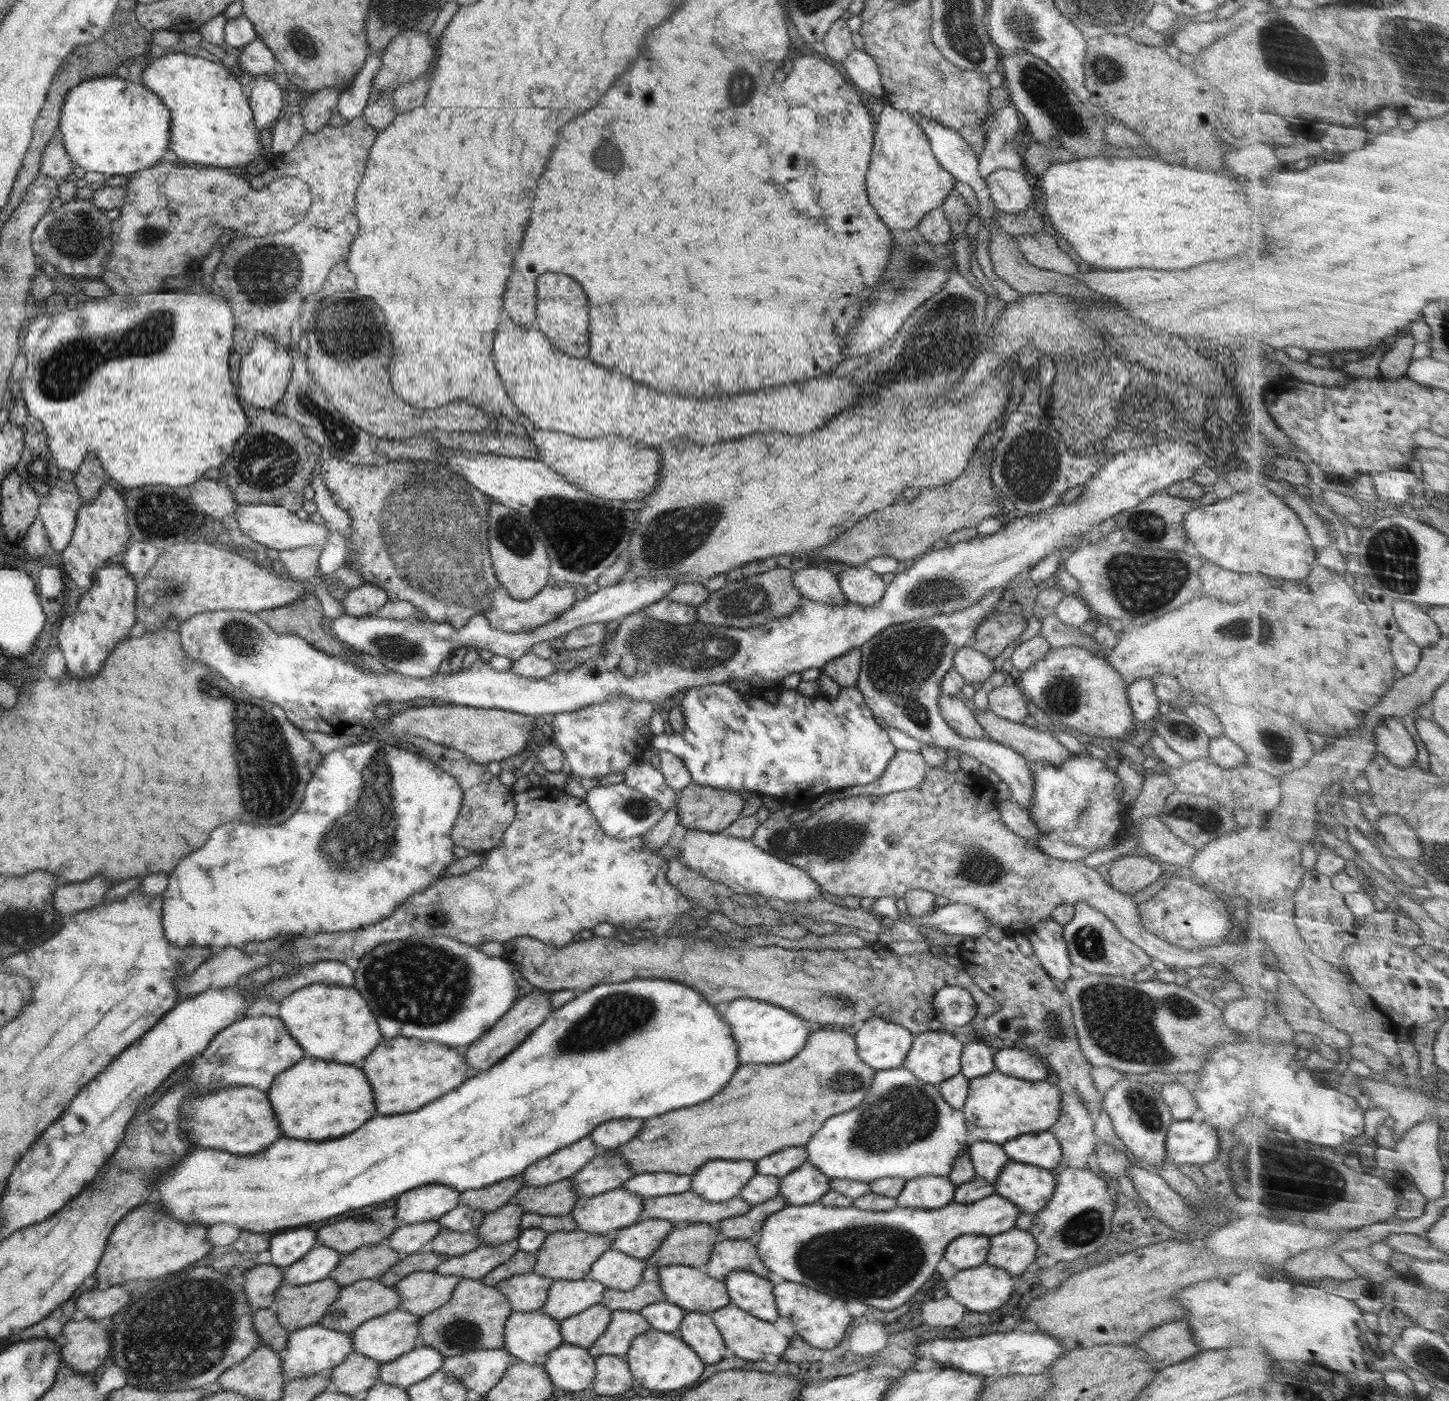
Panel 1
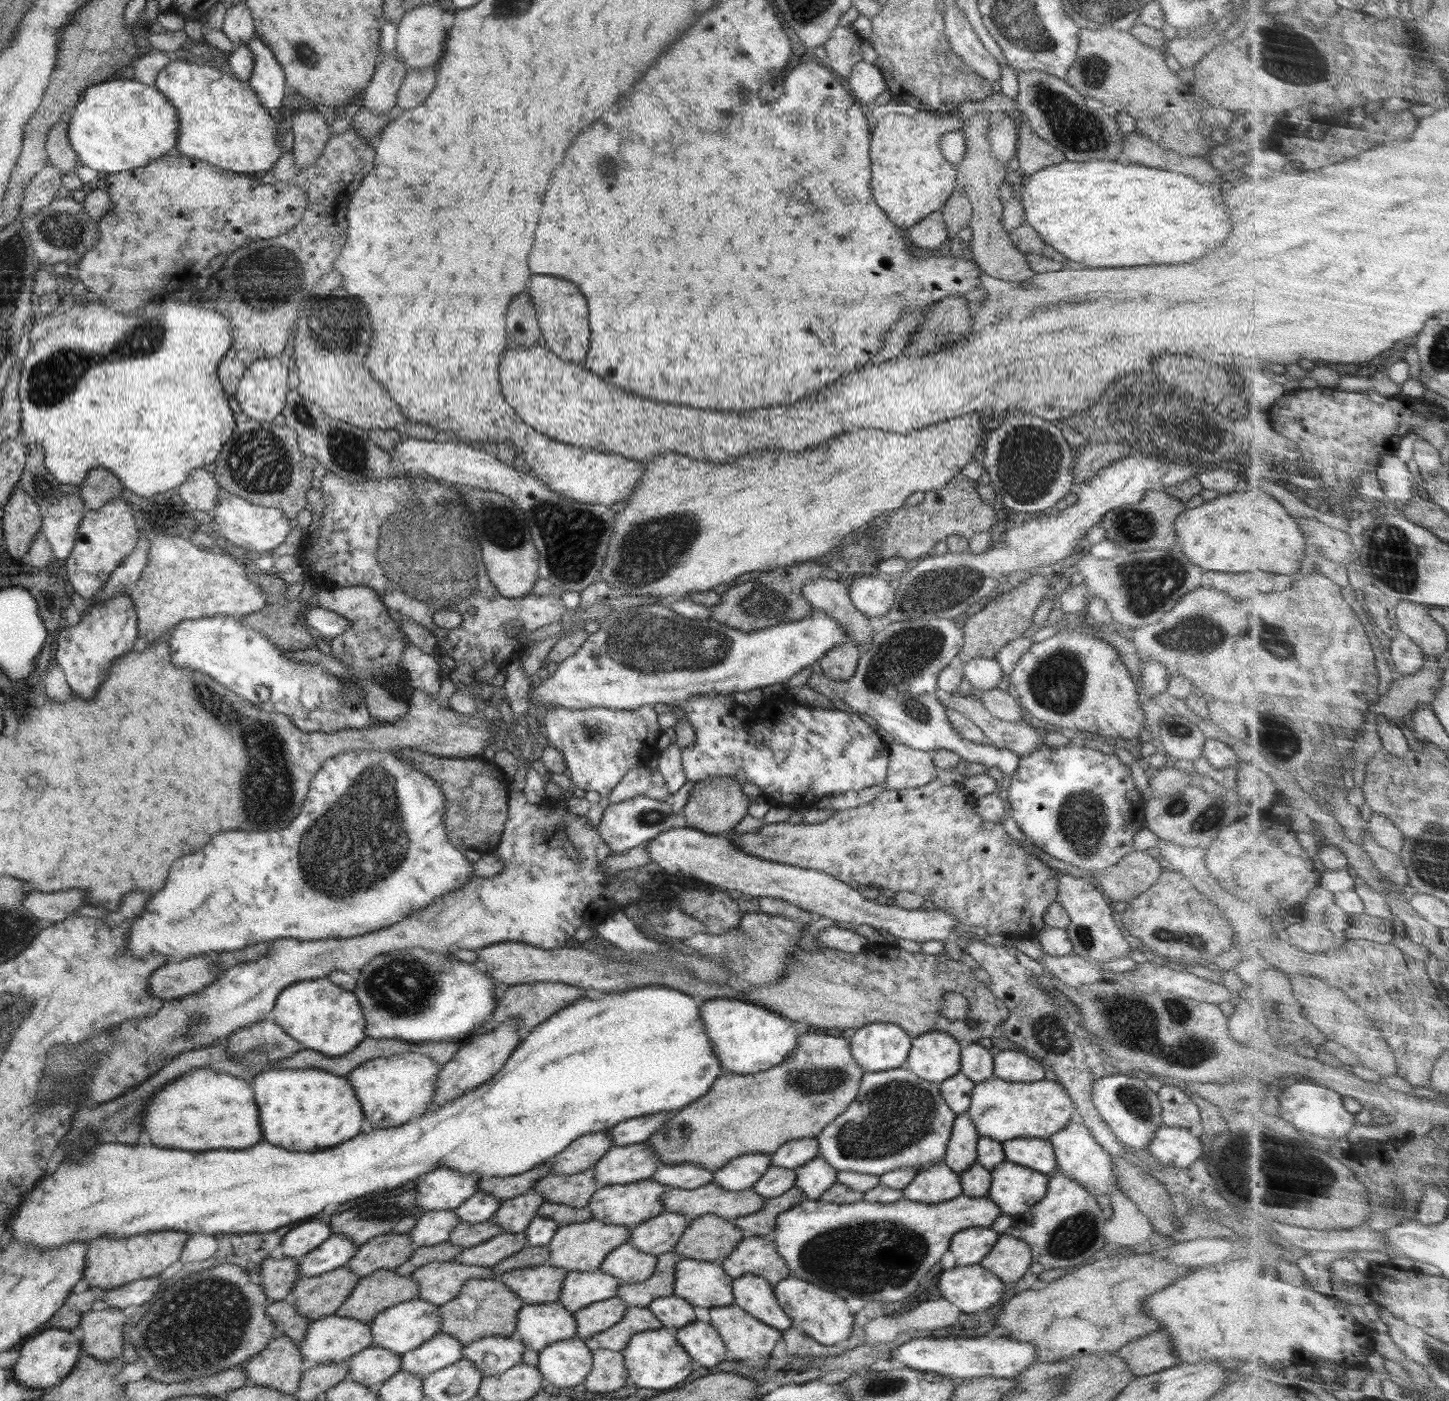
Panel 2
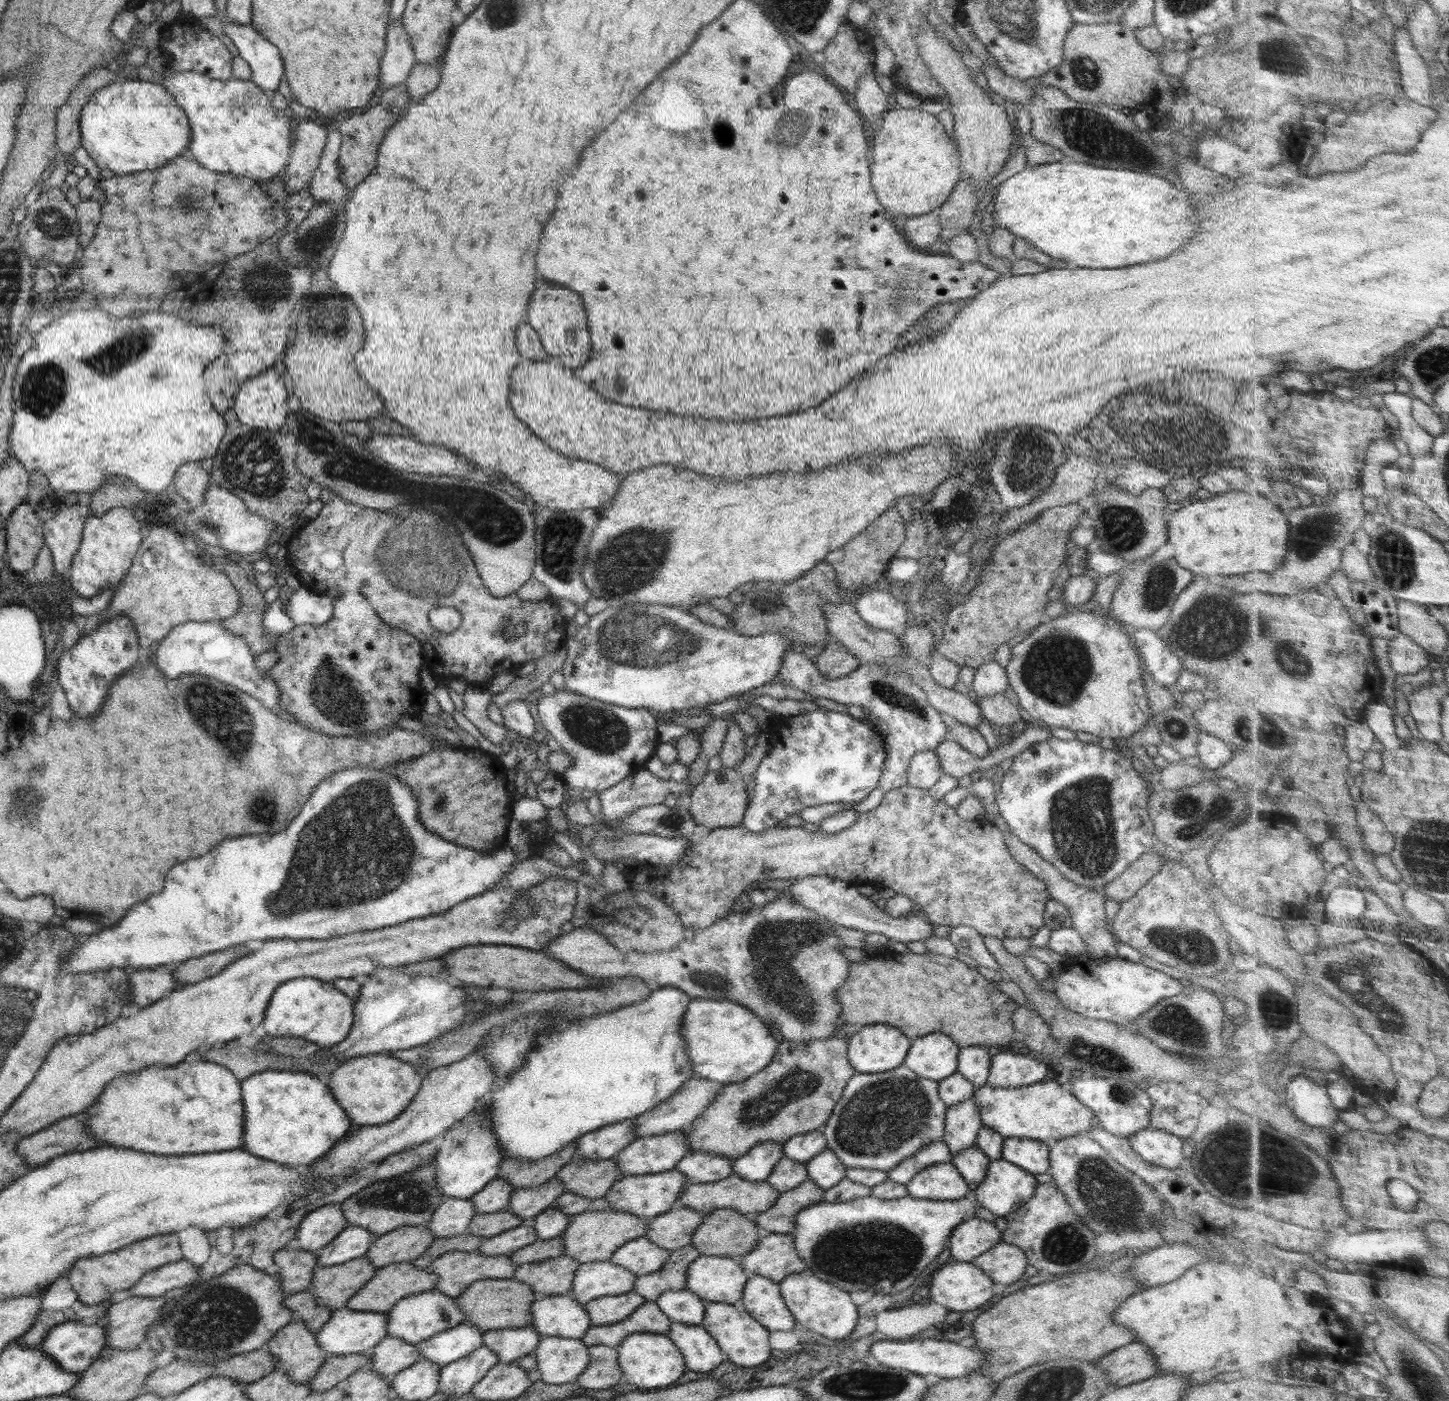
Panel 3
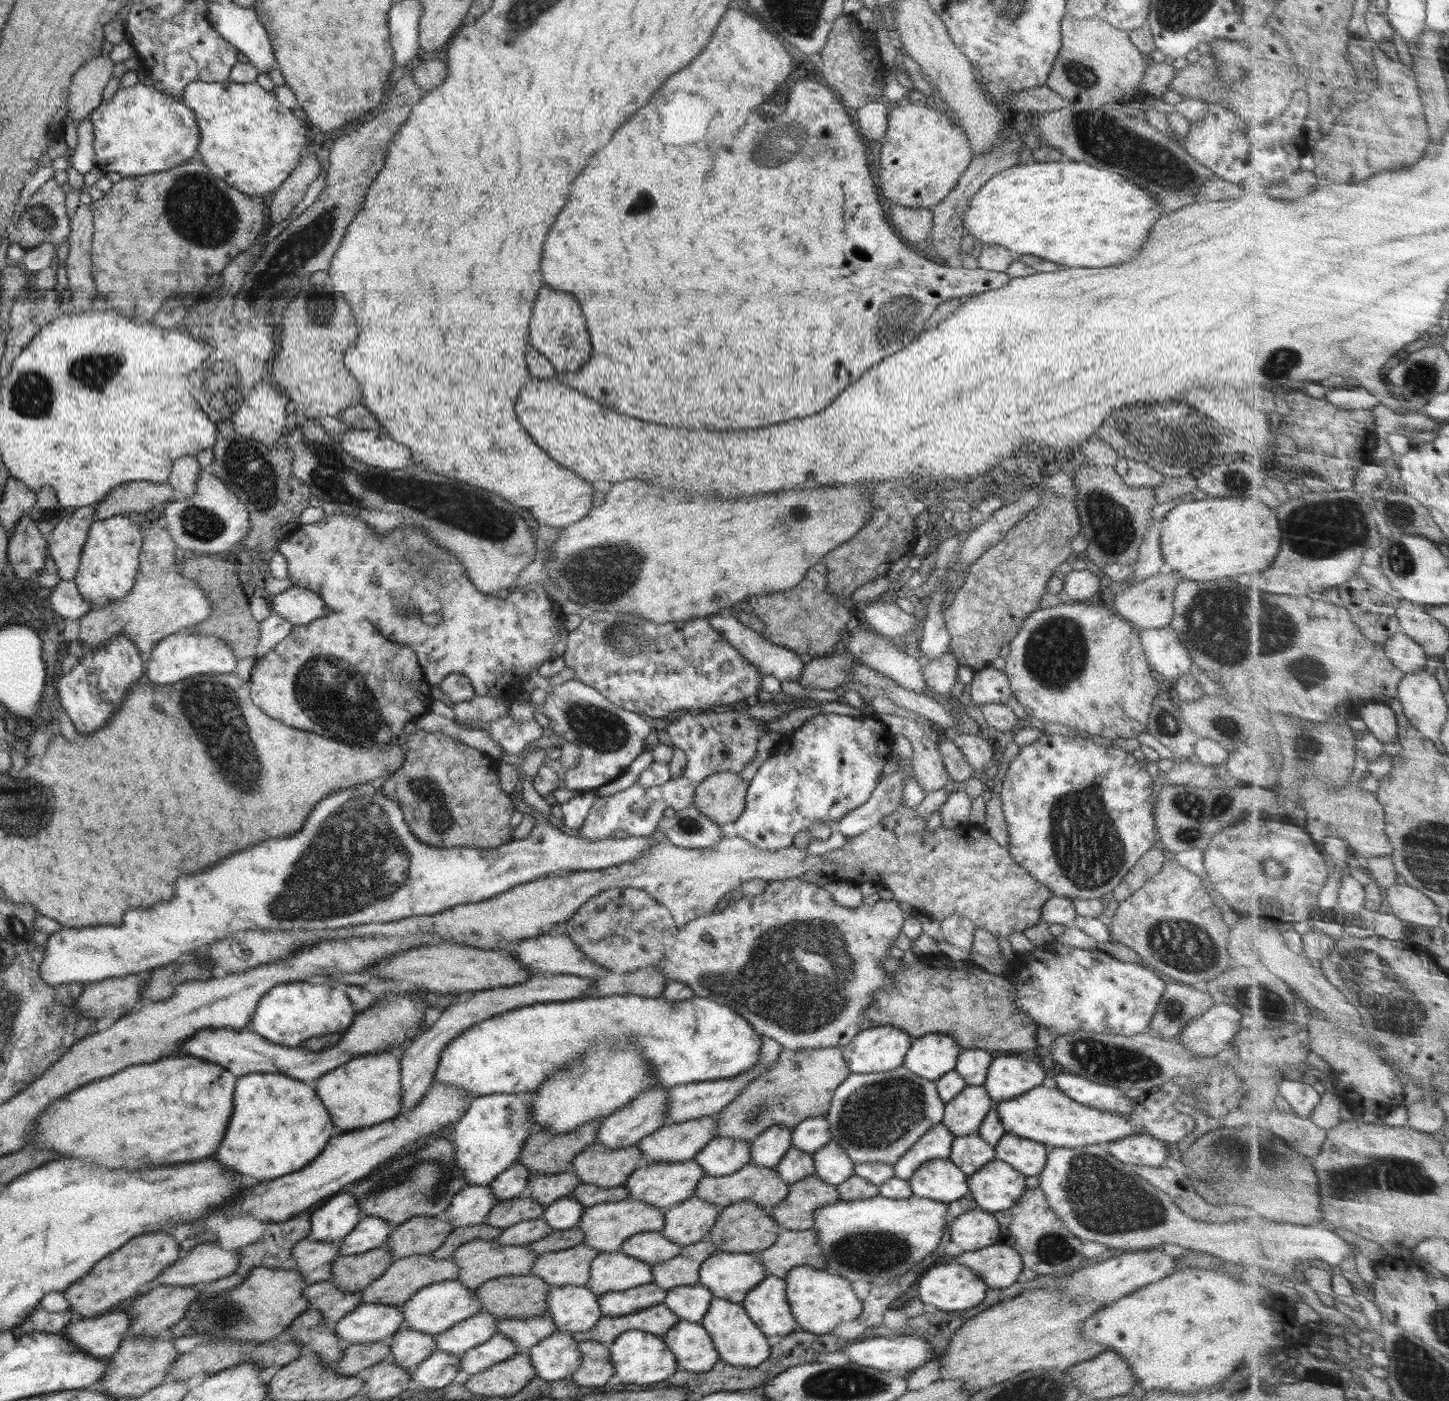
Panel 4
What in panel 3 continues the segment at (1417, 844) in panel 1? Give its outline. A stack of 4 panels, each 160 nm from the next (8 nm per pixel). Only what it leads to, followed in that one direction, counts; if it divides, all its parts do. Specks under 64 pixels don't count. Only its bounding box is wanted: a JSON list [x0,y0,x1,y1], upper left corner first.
[1356,798,1398,855]

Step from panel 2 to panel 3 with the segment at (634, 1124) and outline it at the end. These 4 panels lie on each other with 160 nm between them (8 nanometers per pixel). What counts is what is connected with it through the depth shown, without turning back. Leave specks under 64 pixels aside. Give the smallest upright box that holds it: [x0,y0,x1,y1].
[632,1077,719,1137]

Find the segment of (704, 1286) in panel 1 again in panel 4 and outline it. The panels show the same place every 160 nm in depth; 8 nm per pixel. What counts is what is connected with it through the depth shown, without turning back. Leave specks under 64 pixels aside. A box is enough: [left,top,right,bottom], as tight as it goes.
[699,1251,767,1304]

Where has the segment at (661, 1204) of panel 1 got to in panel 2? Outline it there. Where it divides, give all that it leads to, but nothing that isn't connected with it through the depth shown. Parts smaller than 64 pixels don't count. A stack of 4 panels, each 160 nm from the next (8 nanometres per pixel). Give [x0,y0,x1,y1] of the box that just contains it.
[663,1183,766,1222]

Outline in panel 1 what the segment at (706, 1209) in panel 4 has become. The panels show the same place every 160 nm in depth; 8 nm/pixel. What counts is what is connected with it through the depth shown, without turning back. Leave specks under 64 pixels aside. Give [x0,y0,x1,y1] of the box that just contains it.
[612,1218,674,1261]

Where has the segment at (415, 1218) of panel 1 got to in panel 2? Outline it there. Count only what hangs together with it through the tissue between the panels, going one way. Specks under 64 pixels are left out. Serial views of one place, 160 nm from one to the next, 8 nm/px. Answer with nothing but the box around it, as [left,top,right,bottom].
[416,1167,479,1212]

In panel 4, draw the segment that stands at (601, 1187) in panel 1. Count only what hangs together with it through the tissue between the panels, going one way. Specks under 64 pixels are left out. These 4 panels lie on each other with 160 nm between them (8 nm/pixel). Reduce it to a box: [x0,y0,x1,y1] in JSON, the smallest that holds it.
[638,1116,715,1163]

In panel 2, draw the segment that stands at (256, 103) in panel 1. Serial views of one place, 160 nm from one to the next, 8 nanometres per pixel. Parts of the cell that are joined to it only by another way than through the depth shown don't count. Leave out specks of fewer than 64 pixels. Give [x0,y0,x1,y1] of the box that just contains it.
[246,36,287,115]

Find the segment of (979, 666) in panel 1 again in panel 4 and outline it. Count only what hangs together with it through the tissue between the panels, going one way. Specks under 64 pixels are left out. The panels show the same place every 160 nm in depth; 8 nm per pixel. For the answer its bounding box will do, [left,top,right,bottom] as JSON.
[967,666,1013,706]

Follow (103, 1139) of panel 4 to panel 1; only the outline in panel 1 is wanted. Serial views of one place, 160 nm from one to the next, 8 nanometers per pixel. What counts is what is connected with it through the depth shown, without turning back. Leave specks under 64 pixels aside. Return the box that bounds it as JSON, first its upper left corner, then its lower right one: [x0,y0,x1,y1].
[179,1086,280,1154]

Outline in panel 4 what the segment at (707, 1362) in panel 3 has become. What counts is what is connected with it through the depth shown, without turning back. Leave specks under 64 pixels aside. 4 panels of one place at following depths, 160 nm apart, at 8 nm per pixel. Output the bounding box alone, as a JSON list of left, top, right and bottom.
[662,1320,720,1372]

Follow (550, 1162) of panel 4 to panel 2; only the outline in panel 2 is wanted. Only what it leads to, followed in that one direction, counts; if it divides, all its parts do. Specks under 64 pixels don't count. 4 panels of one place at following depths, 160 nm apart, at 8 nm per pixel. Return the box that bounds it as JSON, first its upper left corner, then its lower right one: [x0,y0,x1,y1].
[477,1161,551,1202]

